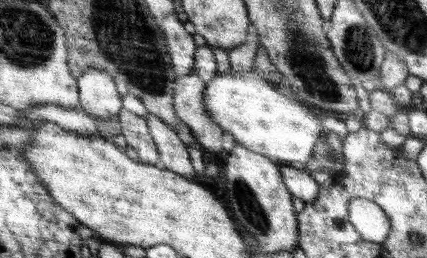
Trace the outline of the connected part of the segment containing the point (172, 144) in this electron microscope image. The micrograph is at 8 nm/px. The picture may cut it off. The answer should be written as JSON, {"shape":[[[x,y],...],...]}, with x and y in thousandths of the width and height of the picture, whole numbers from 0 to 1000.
{"shape":[[[351,434],[337,457],[349,492],[354,535],[363,547],[363,566],[368,566],[375,643],[419,678],[452,690],[457,663],[443,616],[438,566],[424,550],[415,516]]]}

